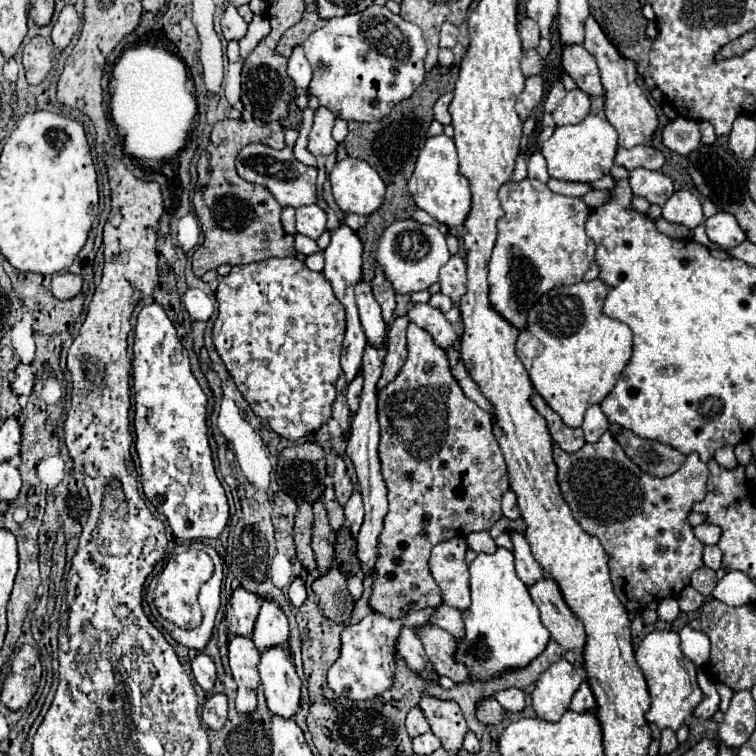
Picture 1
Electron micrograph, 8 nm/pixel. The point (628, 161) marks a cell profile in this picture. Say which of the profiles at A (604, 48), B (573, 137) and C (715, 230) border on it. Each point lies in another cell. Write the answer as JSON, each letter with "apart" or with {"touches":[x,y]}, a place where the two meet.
{"A":{"touches":[634,145]},"B":{"touches":[615,155]},"C":"apart"}

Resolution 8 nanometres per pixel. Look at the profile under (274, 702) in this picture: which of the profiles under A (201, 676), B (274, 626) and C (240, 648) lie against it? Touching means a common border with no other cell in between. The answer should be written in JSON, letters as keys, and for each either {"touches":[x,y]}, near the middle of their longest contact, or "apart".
{"A":"apart","B":{"touches":[271,646]},"C":{"touches":[257,670]}}

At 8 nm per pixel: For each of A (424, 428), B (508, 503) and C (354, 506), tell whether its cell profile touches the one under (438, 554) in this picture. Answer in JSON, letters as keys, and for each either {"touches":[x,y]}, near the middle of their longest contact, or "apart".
{"A":{"touches":[428,563]},"B":"apart","C":"apart"}

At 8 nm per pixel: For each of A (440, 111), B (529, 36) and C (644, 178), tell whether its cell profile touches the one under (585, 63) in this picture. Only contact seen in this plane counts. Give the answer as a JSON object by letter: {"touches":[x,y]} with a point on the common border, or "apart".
{"A":"apart","B":"apart","C":"apart"}

